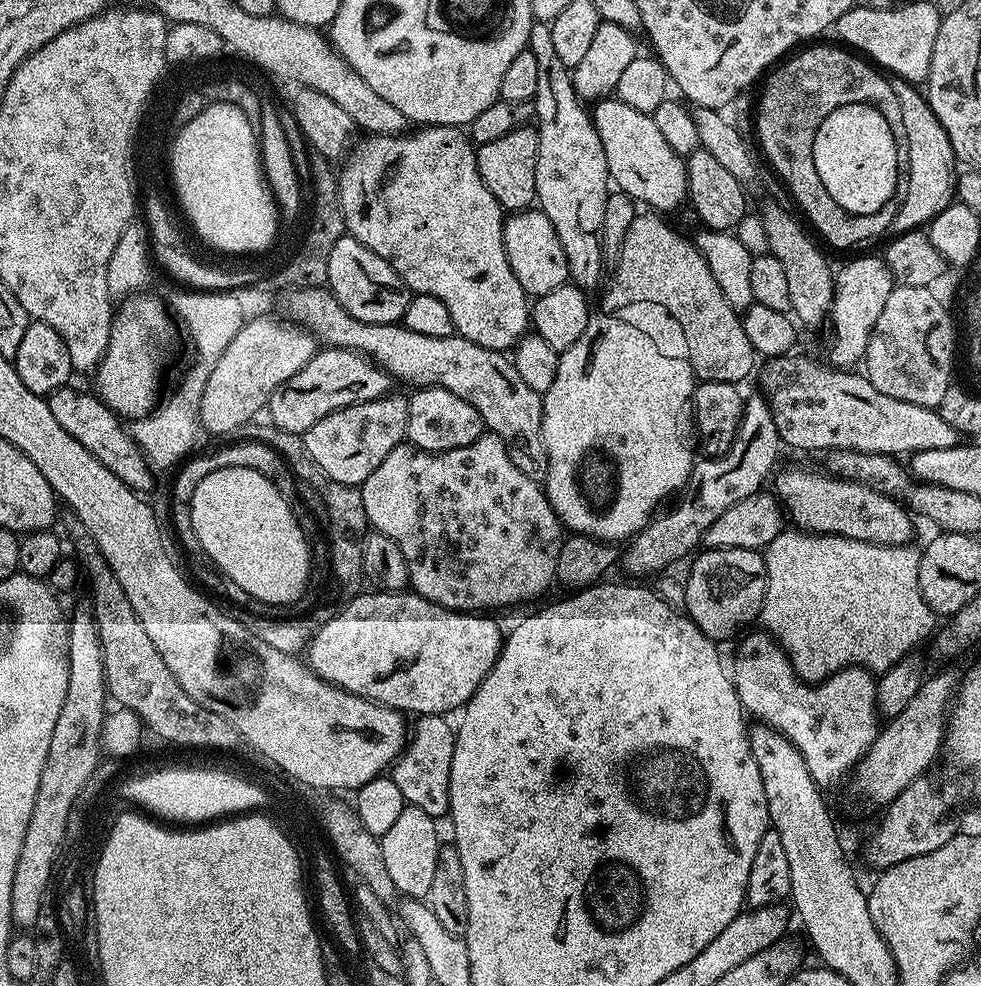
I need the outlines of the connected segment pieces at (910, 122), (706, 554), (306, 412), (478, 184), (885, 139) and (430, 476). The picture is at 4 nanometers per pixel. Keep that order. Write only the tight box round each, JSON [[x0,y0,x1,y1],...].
[[890,76,958,233],[684,548,766,642],[266,346,393,434],[338,124,530,353],[812,104,902,215],[359,431,566,614]]

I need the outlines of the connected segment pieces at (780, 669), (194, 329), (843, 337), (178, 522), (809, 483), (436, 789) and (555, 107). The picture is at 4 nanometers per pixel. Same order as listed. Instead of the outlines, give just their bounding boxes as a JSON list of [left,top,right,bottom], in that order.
[[730,630,882,790],[130,290,246,469],[826,255,894,370],[170,438,293,550],[774,467,913,546],[390,716,456,818],[528,21,610,292]]

